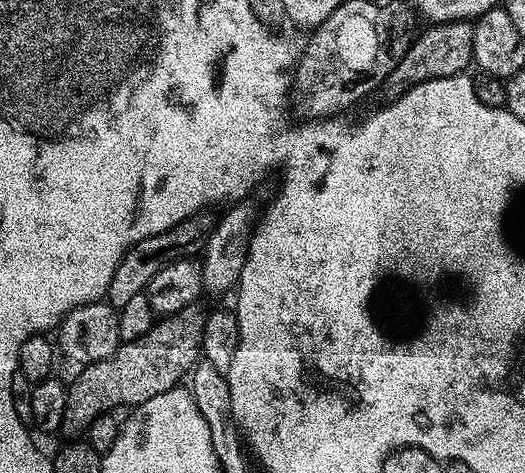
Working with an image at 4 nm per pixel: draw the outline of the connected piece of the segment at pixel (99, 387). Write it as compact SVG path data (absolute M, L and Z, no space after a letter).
M198 305L186 306L181 312L160 317L137 340L123 342L112 358L86 363L80 369L83 371L67 382L62 437L78 439L86 435L103 414L115 412L118 406L140 406L145 400L153 400L153 396L161 396L161 392L180 385L201 358L205 314L199 309Z

